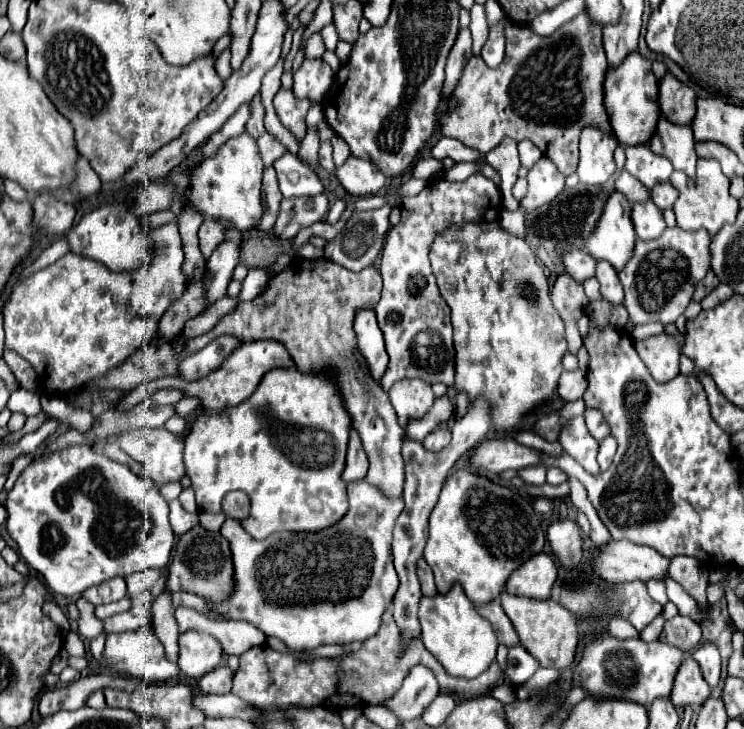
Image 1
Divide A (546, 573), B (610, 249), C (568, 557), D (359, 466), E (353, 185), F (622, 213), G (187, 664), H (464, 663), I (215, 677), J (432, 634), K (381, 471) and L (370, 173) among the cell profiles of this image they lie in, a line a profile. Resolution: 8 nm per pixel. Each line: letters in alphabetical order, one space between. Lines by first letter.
A
B F
C
D
E L
G
H J
I
K

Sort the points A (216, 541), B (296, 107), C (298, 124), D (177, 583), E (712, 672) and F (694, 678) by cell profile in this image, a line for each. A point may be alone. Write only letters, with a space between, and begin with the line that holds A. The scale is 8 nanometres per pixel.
A D
B C
E
F

